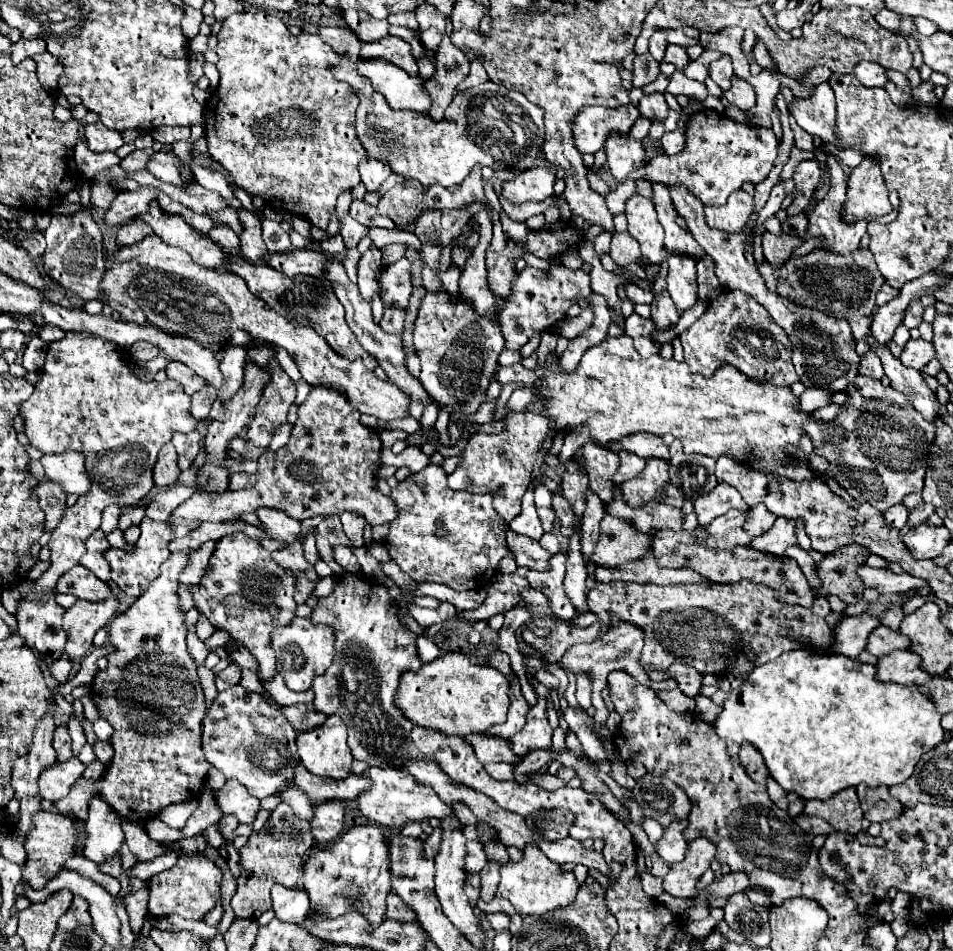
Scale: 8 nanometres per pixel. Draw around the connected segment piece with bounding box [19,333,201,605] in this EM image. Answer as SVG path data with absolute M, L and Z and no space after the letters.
M67 333L63 339L49 343L47 357L45 357L45 365L43 365L43 369L39 371L39 381L35 383L35 391L33 391L33 395L21 405L19 415L25 419L25 435L29 437L29 443L31 443L35 449L41 449L41 451L45 451L45 453L47 453L47 451L67 451L67 449L81 451L81 453L85 455L85 469L87 469L87 477L89 477L89 481L91 481L91 487L89 487L89 491L87 491L85 495L81 495L81 497L77 499L77 503L75 503L73 507L67 507L67 513L63 515L63 521L61 521L59 527L51 533L51 539L49 539L51 565L49 565L49 569L47 569L37 581L31 583L31 589L29 589L29 595L27 595L25 601L31 601L31 603L35 603L35 605L41 605L41 601L39 601L37 597L53 593L57 579L59 579L65 571L73 569L73 567L79 563L79 559L85 555L85 541L91 537L91 533L93 533L95 529L101 527L101 515L103 515L103 509L105 509L105 507L117 505L117 507L121 507L121 509L129 509L129 507L135 507L137 503L141 503L143 497L149 495L149 491L151 491L153 485L155 485L155 483L153 483L153 465L155 465L155 461L157 461L157 453L161 451L161 447L163 447L165 443L171 441L173 433L191 433L191 431L195 431L197 425L201 423L199 419L195 419L195 417L191 415L189 409L191 409L191 397L183 391L183 387L181 387L177 381L165 379L163 383L159 383L159 381L141 381L141 379L137 379L135 373L133 373L133 363L129 361L129 355L125 355L123 351L119 351L119 345L117 345L117 343L111 343L111 341L105 341L105 339L99 339L99 337L79 337L79 335L75 335L75 333Z

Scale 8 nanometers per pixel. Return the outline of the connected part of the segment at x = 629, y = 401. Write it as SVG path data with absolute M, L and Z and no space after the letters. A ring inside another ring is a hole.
M621 335L617 339L607 337L601 345L589 347L581 357L579 367L569 375L561 375L557 371L557 357L549 359L547 367L539 371L525 369L523 365L509 365L509 367L499 367L499 371L495 373L495 379L503 385L511 381L533 385L537 377L545 377L545 383L541 385L541 393L549 397L545 401L545 407L549 411L549 417L555 421L555 427L565 429L565 425L569 425L571 429L575 429L581 423L587 423L591 439L599 441L601 445L623 439L625 435L637 433L637 431L653 433L659 437L673 435L675 439L683 443L687 453L703 453L713 459L727 455L733 461L745 463L747 467L755 471L777 473L793 481L823 481L823 483L833 481L831 475L827 473L829 461L825 457L819 457L815 451L811 451L809 459L805 459L805 451L799 445L801 437L807 437L803 425L817 423L823 429L827 421L817 419L813 411L811 413L801 411L799 397L791 391L789 385L777 387L773 383L759 383L739 373L739 369L735 369L733 365L727 365L727 363L721 365L719 369L715 369L711 377L705 377L701 373L689 373L689 367L685 363L677 363L675 359L663 359L661 355L653 355L649 359L641 357L637 349L633 347L633 339L629 335ZM787 445L797 447L795 455L791 457L787 455L785 451Z

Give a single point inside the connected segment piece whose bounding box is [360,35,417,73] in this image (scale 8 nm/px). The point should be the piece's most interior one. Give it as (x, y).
(397, 51)

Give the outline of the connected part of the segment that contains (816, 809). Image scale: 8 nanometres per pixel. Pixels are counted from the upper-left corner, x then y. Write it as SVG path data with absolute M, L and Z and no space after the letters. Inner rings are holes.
M845 789L835 793L835 797L827 801L805 801L805 815L823 817L835 831L857 835L861 831L863 811L859 807L859 799L853 789Z

